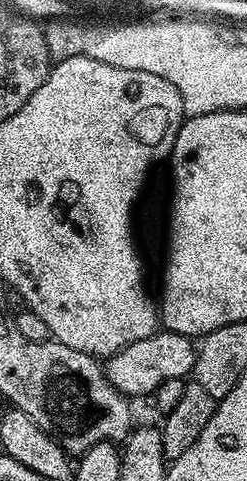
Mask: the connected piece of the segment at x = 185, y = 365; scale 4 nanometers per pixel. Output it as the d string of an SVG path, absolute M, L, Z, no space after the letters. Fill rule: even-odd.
M156 332L110 355L105 362L105 373L113 388L126 394L128 399L136 400L146 394L147 397L154 395L165 380L186 379L194 371L196 351L196 343L184 334Z

